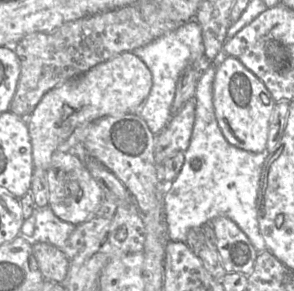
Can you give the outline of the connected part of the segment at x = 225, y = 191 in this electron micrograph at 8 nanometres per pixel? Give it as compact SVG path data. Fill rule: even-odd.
M215 65L205 68L198 80L193 99L196 102L195 122L190 144L184 152L184 164L178 176L167 186L163 196L168 238L185 242L191 228L202 228L216 217L230 218L247 235L255 250L267 249L257 219L256 201L265 163L265 152L251 153L231 145L218 126L213 106ZM194 158L201 160L199 170L192 168Z

